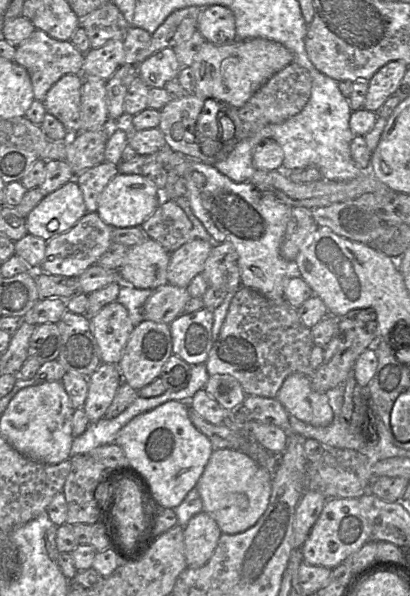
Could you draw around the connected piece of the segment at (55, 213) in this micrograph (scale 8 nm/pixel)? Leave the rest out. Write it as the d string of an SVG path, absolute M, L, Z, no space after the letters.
M72 179L45 195L28 214L27 231L48 241L71 229L86 213L82 190Z

